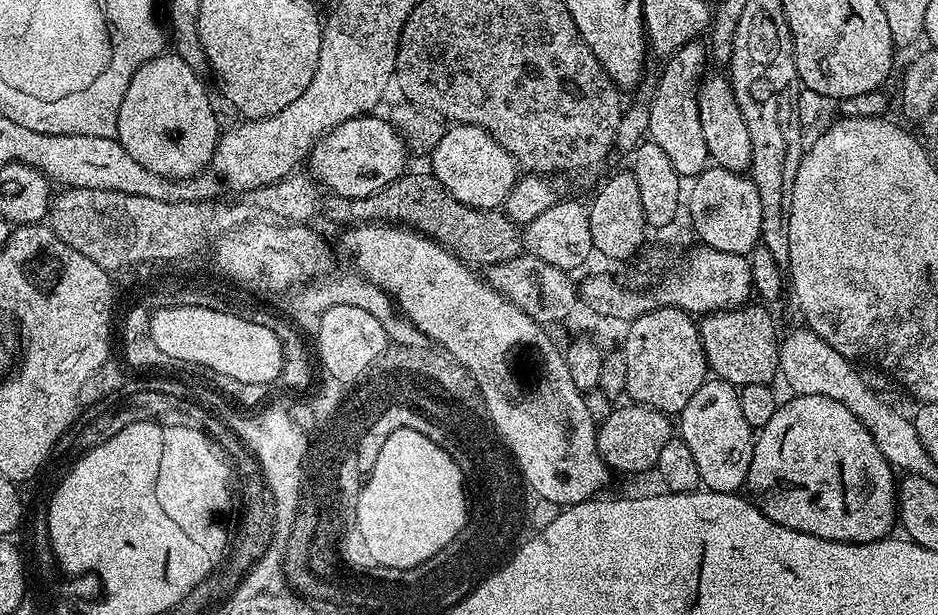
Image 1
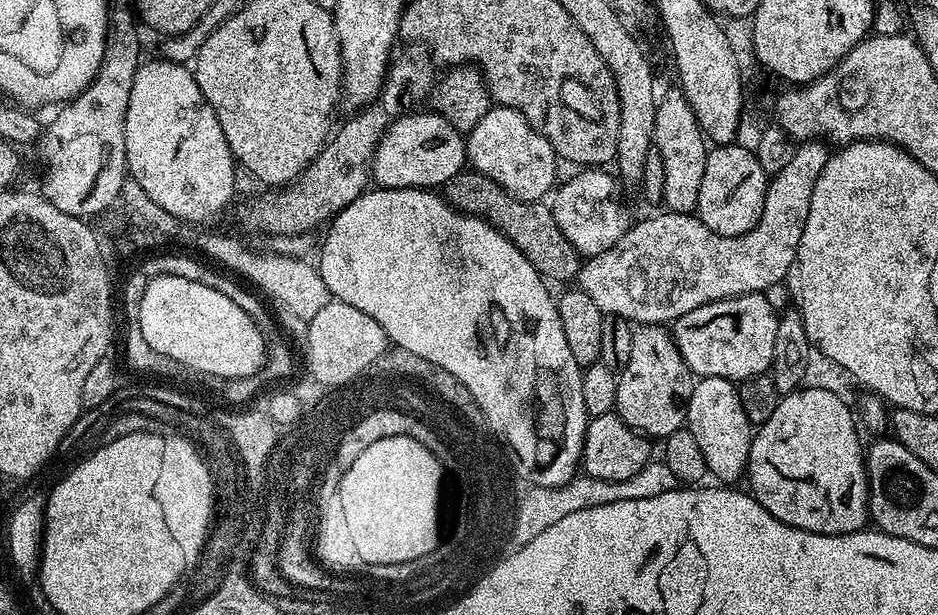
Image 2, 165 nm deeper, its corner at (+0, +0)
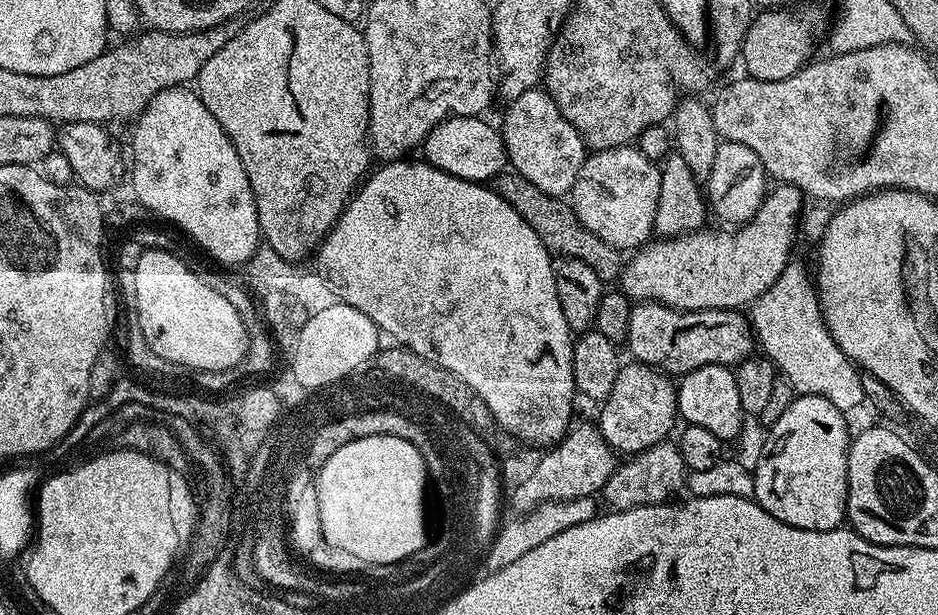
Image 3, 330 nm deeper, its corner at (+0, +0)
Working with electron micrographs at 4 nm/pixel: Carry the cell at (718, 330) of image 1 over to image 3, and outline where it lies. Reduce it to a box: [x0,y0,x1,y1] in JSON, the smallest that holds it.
[626,302,754,374]

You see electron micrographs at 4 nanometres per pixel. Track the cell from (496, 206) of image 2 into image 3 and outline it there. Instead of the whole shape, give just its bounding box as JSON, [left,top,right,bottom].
[494,170,622,281]

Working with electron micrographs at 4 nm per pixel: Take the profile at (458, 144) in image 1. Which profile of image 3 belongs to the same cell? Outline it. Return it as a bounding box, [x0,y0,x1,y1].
[502,86,586,197]

